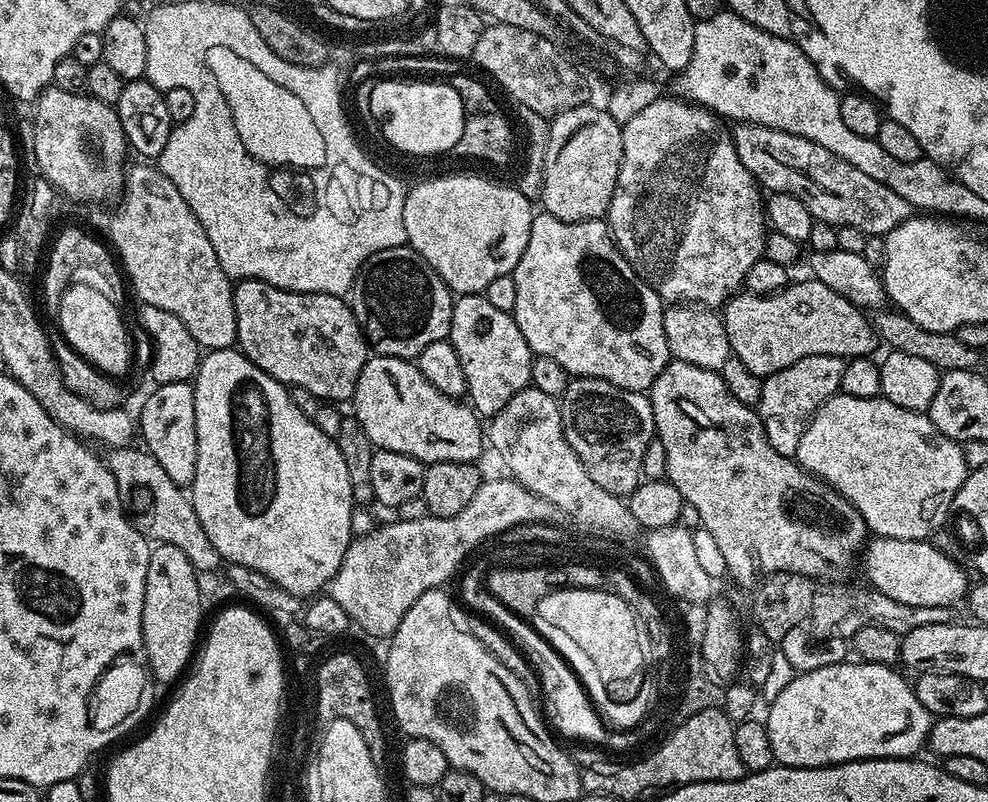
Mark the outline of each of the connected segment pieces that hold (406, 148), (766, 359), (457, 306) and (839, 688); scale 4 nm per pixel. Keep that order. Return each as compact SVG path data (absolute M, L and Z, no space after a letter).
M380 78L375 81L376 84L372 88L372 93L368 96L368 108L372 111L372 116L374 119L380 123L380 132L397 148L400 152L409 152L412 156L436 156L439 152L451 153L458 142L458 138L462 136L462 130L466 125L466 113L462 106L462 101L458 98L458 93L454 90L448 82L421 82L419 79L412 78Z
M811 278L789 283L787 288L770 296L737 294L723 305L722 315L732 354L750 374L761 378L794 366L798 358L810 358L814 354L871 357L872 351L878 348L876 329L865 309Z
M483 294L455 297L448 340L458 354L458 362L462 362L468 387L466 396L477 416L496 416L519 391L531 385L534 354L526 338L522 338L522 330L518 330L516 317L490 306Z
M845 662L842 664L835 664L834 666L822 666L818 670L814 670L813 672L801 672L799 674L793 675L791 679L788 681L789 684L786 683L781 687L780 692L777 694L777 697L767 705L768 709L768 720L766 719L766 727L768 729L768 733L770 734L770 746L774 750L774 761L777 765L783 766L785 768L824 768L828 764L845 764L846 762L850 762L851 760L886 760L889 758L912 758L917 755L916 752L921 747L922 749L927 745L928 742L928 734L932 730L932 725L934 723L934 718L930 715L930 713L926 710L926 706L922 706L922 702L918 702L918 698L916 697L916 689L913 687L911 683L908 684L903 680L902 677L899 676L895 671L897 670L895 667L886 665L886 664L868 664L865 662L855 662L856 664L852 664L853 662Z

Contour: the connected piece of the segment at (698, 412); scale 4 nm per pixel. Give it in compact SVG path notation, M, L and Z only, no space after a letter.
M672 360L652 383L650 399L652 413L654 414L654 426L656 427L655 439L658 441L658 448L660 444L661 450L664 451L664 468L668 471L665 472L666 479L676 487L678 494L684 499L685 505L696 511L696 516L700 519L699 527L709 531L711 537L714 538L719 547L719 552L725 558L725 566L729 577L732 578L733 576L740 584L748 584L752 579L755 581L765 574L793 572L803 576L813 576L822 581L844 582L849 579L848 575L855 568L857 571L858 561L861 559L866 541L870 536L862 514L858 514L858 510L854 510L852 503L838 495L823 480L818 479L817 476L811 476L806 469L800 467L793 457L778 454L778 450L774 450L774 446L770 446L770 442L766 438L757 409L738 402L738 398L734 398L734 394L730 394L730 390L720 372L706 370L702 366L690 366L690 362Z

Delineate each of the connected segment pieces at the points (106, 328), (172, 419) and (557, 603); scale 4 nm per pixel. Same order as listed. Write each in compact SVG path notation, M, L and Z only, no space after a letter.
M78 282L64 297L63 315L58 319L58 330L100 372L110 378L121 378L132 364L132 348L128 345L128 332L116 304L92 282Z
M170 382L153 387L153 392L144 400L144 405L138 412L138 432L144 441L143 447L154 458L158 458L158 466L166 470L170 482L180 488L187 489L194 482L194 474L198 470L198 434L196 433L196 419L194 418L194 390L189 382Z
M570 587L551 590L536 604L534 616L545 624L545 629L562 630L582 646L582 650L594 660L610 699L630 701L639 694L646 665L646 648L643 643L640 645L640 632L636 629L638 616L612 590Z

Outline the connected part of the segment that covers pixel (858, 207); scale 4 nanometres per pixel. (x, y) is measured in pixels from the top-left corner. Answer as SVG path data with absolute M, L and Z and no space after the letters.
M733 123L730 128L732 145L746 170L761 189L768 192L794 194L806 202L813 221L821 220L837 228L854 226L869 238L883 238L902 222L914 215L914 209L902 194L894 194L890 186L882 186L878 178L862 174L858 166L850 166L838 154L810 142L810 138L798 138L798 134L786 134L761 124Z

